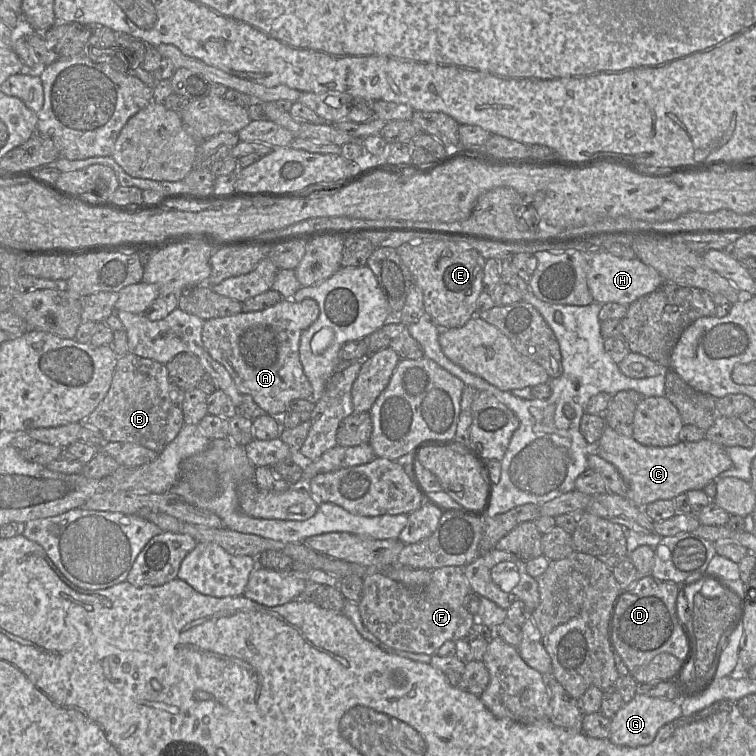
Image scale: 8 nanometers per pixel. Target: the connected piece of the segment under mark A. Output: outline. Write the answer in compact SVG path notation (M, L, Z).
M306 298L300 302L282 299L274 306L261 311L240 312L232 316L205 320L202 340L208 353L227 369L242 394L252 396L267 414L280 417L286 413L293 400L313 398L312 385L300 361L300 340L302 333L316 321L319 313L318 303L313 299Z

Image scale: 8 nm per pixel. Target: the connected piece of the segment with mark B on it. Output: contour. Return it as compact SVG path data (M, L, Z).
M129 352L118 357L107 395L84 423L99 430L107 443L136 443L161 453L185 425L185 393L170 380L165 364Z

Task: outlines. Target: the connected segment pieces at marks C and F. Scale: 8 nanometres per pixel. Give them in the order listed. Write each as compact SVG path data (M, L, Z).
M605 426L597 443L597 455L616 467L627 485L626 497L643 509L657 500L673 500L690 490L703 490L720 473L732 468L726 447L704 438L697 442L680 441L673 446L651 447L626 437Z
M445 566L431 571L430 582L421 590L412 590L386 576L375 572L364 578L364 594L358 604L364 627L386 646L412 653L436 655L446 641L464 639L472 629L474 616L465 607L465 598L472 592L463 567Z

